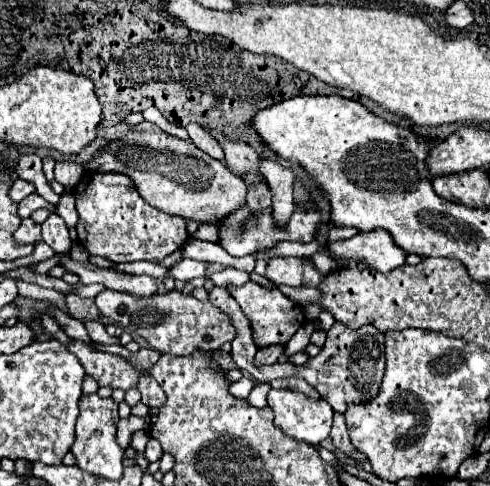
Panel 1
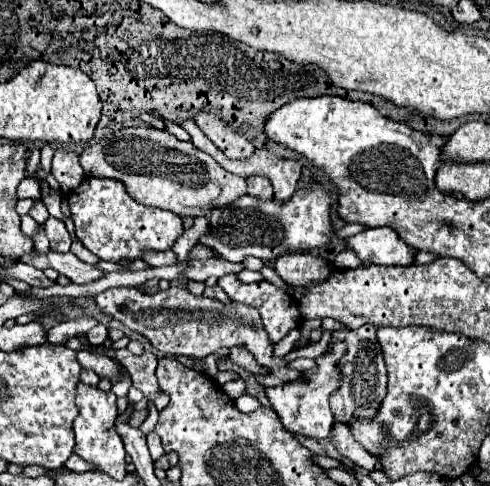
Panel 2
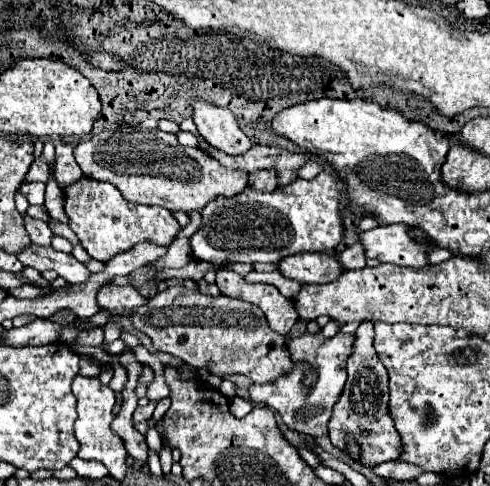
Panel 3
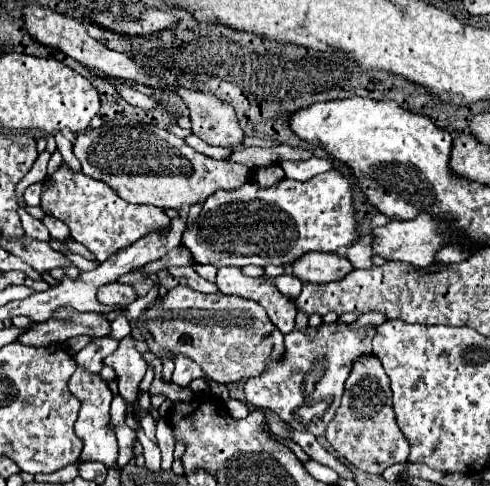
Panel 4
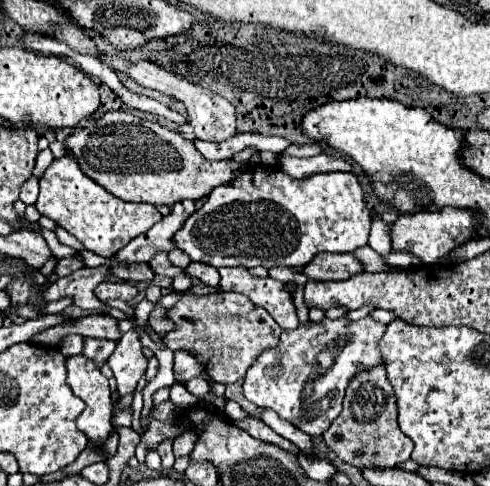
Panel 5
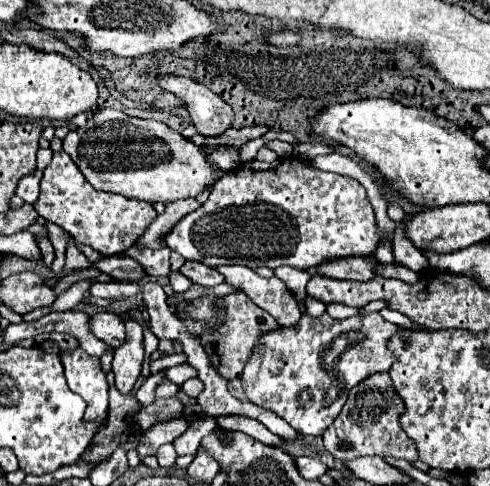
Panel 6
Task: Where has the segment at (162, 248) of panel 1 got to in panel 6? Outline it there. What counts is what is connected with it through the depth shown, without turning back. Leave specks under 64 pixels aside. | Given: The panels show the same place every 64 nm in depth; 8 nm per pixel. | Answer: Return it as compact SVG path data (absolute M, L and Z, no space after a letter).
M56 152L52 162L46 166L40 180L40 196L34 202L34 208L42 218L62 226L76 242L88 244L102 256L126 252L158 216L154 206L148 202L128 200L120 194L96 190L92 184L88 184L66 152Z

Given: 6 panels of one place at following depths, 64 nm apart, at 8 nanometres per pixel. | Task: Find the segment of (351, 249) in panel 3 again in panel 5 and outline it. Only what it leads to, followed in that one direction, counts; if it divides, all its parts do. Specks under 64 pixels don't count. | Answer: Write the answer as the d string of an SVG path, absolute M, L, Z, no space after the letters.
M364 246L364 248L354 250L352 256L358 258L358 262L362 264L362 268L368 270L368 272L380 272L380 270L384 270L384 268L390 268L390 266L386 266L386 264L382 262L380 256L376 256L376 252L374 252L370 246Z

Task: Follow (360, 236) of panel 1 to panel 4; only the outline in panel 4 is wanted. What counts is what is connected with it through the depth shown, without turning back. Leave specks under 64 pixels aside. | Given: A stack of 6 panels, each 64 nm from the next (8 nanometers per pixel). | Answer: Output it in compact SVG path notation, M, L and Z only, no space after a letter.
M420 214L418 220L406 220L406 222L388 222L386 226L372 230L372 250L374 256L382 256L384 260L396 260L406 262L418 268L426 268L434 264L434 254L448 244L448 236L438 232L436 218L430 218L426 214Z

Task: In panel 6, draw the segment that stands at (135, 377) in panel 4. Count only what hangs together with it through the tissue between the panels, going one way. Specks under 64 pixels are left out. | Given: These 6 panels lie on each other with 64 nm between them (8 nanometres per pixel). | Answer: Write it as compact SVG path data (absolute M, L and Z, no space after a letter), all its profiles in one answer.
M126 320L126 340L120 348L114 350L112 358L112 372L116 376L116 388L122 394L128 394L144 364L144 338L142 338L142 324L134 320Z

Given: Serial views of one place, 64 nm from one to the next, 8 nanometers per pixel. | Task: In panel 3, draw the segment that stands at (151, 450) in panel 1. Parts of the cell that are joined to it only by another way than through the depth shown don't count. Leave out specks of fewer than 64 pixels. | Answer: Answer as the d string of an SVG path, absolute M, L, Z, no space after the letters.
M156 424L151 425L145 434L146 443L149 449L157 452L161 452L163 444L162 439L158 431L156 430Z

